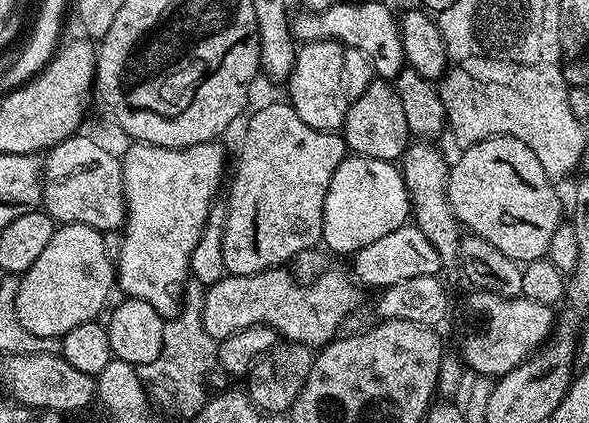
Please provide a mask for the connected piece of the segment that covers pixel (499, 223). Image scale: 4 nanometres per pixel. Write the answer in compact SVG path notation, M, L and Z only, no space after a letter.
M498 134L466 147L462 152L464 154L456 162L450 163L447 172L447 199L453 208L455 219L470 233L489 240L493 248L514 262L526 264L544 257L549 248L549 240L553 240L553 232L557 232L564 221L563 206L555 191L556 183L545 172L545 168L541 168L541 160L533 156L533 148L508 134Z

